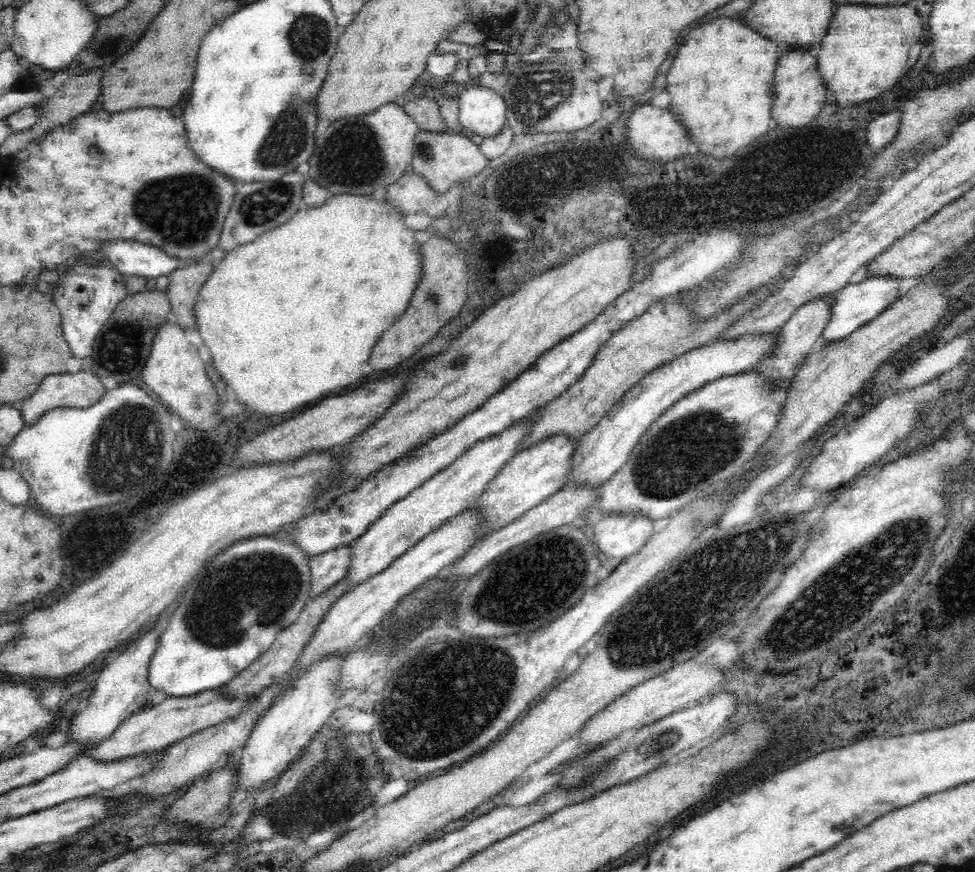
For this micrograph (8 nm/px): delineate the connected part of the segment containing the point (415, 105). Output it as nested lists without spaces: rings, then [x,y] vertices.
[[[416,96],[411,100],[405,101],[402,104],[402,108],[409,113],[410,118],[417,124],[420,131],[433,133],[447,132],[436,101]]]

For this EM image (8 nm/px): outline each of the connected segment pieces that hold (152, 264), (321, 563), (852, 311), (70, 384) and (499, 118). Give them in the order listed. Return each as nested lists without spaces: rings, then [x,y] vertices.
[[[122,240],[118,244],[106,244],[105,253],[109,262],[116,267],[118,272],[128,276],[143,276],[152,281],[158,276],[169,276],[176,270],[179,259],[171,257],[169,254],[149,244],[138,244],[134,240]]]
[[[351,543],[313,556],[310,561],[312,571],[311,596],[318,596],[320,592],[332,588],[338,580],[347,576],[350,559]]]
[[[899,276],[868,277],[857,284],[848,283],[841,291],[837,291],[830,320],[822,333],[822,340],[838,341],[846,338],[863,324],[877,317],[879,313],[903,296],[898,295],[901,279]]]
[[[79,371],[76,374],[58,373],[55,375],[46,376],[42,379],[42,382],[36,392],[32,396],[28,396],[22,400],[22,408],[20,412],[22,420],[25,421],[25,425],[33,425],[38,422],[45,412],[58,408],[90,408],[96,402],[99,402],[102,395],[105,393],[102,382],[96,374],[90,374],[90,372]]]
[[[471,83],[461,88],[457,100],[459,120],[474,135],[492,138],[507,126],[505,100],[492,89]]]

